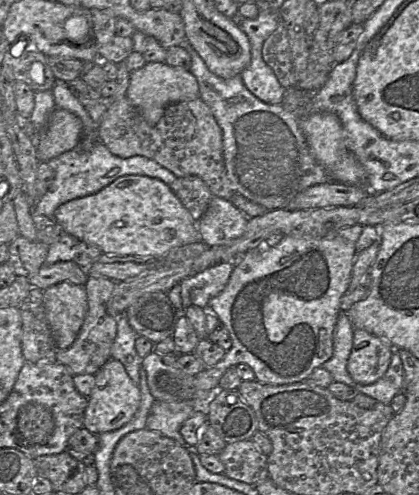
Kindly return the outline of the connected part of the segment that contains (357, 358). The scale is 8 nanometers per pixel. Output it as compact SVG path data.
M355 328L347 371L355 382L373 384L388 370L394 352L395 348L386 340Z

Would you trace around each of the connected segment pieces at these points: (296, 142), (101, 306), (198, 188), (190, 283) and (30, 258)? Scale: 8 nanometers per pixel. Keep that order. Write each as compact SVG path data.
M185 41L182 47L191 56L189 72L198 81L200 98L210 108L222 130L226 175L234 194L244 196L249 201L263 206L267 211L285 209L291 199L306 188L332 181L324 167L312 155L299 119L293 113L287 111L281 104L271 105L258 99L246 88L241 74L229 79L213 74L188 41Z
M88 277L84 285L87 293L87 313L84 323L72 346L57 353L57 362L64 365L74 376L96 375L111 358L111 349L117 336L117 318L108 314L107 302L116 283L108 278Z
M198 176L176 177L170 187L195 221L202 217L213 197L206 183Z
M221 262L183 279L179 283L181 313L191 305L207 309L210 299L217 296L226 286L234 265L235 262Z
M19 235L8 245L6 263L17 278L28 280L46 264L47 252L47 246Z

